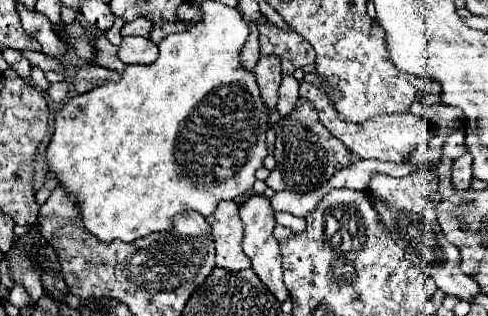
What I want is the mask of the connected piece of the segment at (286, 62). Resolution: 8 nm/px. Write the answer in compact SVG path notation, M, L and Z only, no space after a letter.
M269 19L257 23L259 29L259 53L277 55L281 59L281 73L293 75L295 69L315 63L315 51L307 39L293 29L279 29Z

